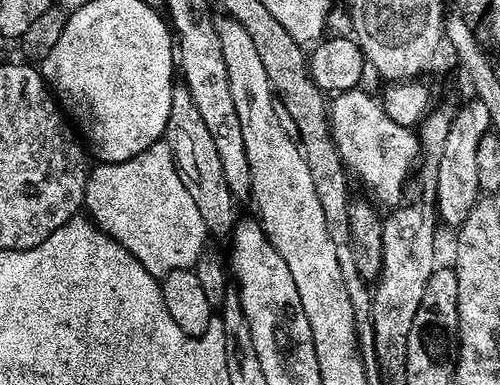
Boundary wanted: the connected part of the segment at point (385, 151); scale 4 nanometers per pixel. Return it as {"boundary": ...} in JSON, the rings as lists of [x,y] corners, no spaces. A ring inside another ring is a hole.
{"boundary":[[[359,90],[339,93],[331,101],[330,119],[332,141],[338,146],[344,167],[368,187],[367,195],[381,209],[401,207],[406,200],[404,187],[407,184],[409,187],[422,160],[419,135],[411,128],[398,126],[398,122],[386,114],[383,103],[377,97]]]}

